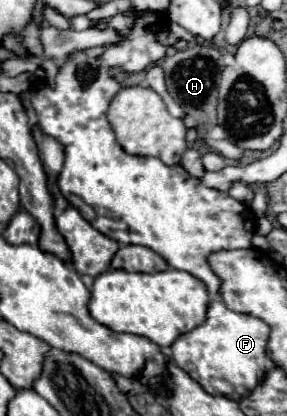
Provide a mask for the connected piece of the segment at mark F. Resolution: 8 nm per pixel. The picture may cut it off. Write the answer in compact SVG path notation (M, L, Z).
M212 301L208 307L206 321L198 325L194 331L180 335L172 343L170 351L178 367L186 371L196 371L194 381L198 381L208 393L218 393L216 389L210 387L210 379L224 379L234 387L234 393L238 397L244 397L264 379L264 373L268 369L266 359L268 335L270 335L268 325L258 317L236 313L228 309L222 301Z

